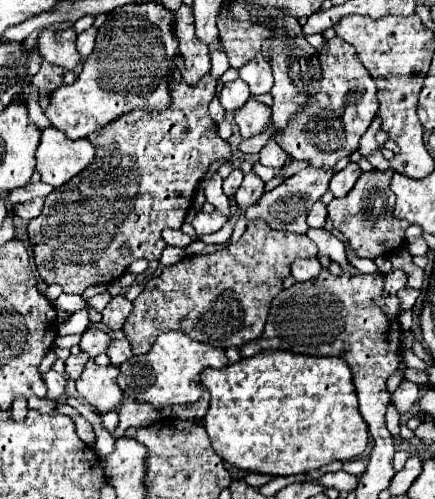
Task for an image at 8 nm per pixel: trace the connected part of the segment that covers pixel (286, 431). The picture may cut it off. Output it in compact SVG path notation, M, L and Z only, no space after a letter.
M262 351L218 371L204 369L200 373L200 381L212 397L210 409L204 417L204 427L212 447L236 469L268 475L300 475L310 469L320 469L332 461L356 459L368 445L368 425L358 411L352 373L340 357L308 357L288 351Z

